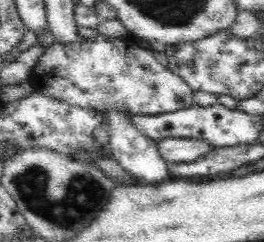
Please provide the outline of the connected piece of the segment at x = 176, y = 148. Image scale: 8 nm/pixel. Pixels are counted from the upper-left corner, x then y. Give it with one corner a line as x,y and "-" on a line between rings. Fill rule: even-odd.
165,137
156,140
156,148
158,148
158,154
162,156
165,162
190,163
190,161
206,155
213,147
204,141
192,138

